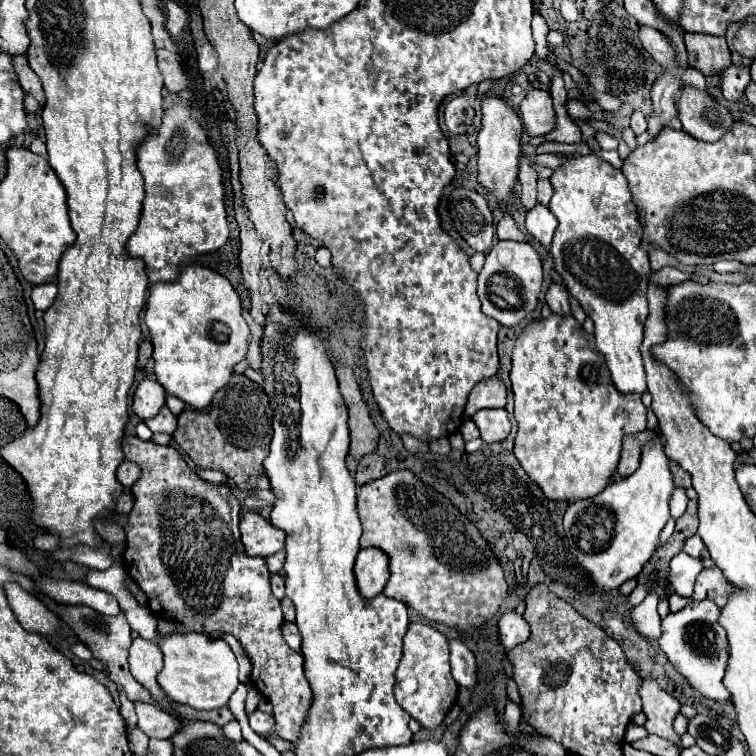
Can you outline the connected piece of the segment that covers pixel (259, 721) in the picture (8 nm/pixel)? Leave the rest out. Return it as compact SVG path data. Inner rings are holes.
M255 710L255 712L249 714L249 724L251 724L251 728L253 728L259 736L263 736L263 738L267 738L269 734L273 734L273 728L275 728L273 716L271 716L271 714L265 714L265 712L261 712L261 710Z

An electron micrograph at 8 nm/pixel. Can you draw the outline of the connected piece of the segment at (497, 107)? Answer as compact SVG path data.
M483 98L481 104L483 120L481 120L481 130L477 138L479 146L479 182L483 188L487 188L497 204L507 204L513 196L513 186L517 182L517 172L519 172L519 154L521 154L521 134L523 134L523 124L519 120L519 114L513 106L509 106L503 98Z

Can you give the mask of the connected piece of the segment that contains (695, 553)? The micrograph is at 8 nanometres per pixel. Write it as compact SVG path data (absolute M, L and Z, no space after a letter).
M695 534L695 536L691 536L691 538L687 538L685 540L685 544L683 544L683 552L685 554L689 554L689 556L693 556L693 558L699 558L701 556L701 550L703 550L703 540Z

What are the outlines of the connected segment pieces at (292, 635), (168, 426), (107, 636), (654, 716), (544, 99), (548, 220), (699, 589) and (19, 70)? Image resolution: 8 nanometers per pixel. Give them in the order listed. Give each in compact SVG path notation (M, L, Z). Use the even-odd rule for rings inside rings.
M285 622L285 626L283 626L283 638L285 638L285 642L293 648L293 650L299 650L301 648L301 636L299 636L299 630L297 630L297 626L293 624L293 622Z
M163 406L159 410L157 416L145 420L145 424L149 426L151 432L165 432L165 434L173 434L177 430L177 418L169 412L167 406Z
M43 598L43 602L45 602L53 612L57 612L57 614L71 626L71 630L79 636L79 640L93 652L93 656L105 664L107 678L109 678L117 688L123 688L123 692L127 694L127 698L129 698L131 702L141 700L141 702L157 704L157 702L153 700L153 696L149 694L149 690L147 690L145 686L141 686L141 684L131 676L131 672L129 672L129 666L127 666L127 650L129 650L129 644L131 644L131 628L129 628L129 624L127 624L127 620L125 620L123 614L111 618L111 616L97 614L95 610L91 610L91 608L87 608L87 606L81 606L81 604L79 604L79 606L67 606L67 608L63 610L63 604L57 604L57 602L47 600L47 598Z
M643 680L641 688L639 688L639 696L643 698L643 712L647 716L645 722L645 730L649 734L657 734L661 738L673 740L675 744L679 744L679 736L673 732L673 720L679 712L679 702L667 694L657 680Z
M529 90L519 106L525 132L529 136L543 136L555 128L555 110L551 94L543 90Z
M537 204L527 212L527 232L543 246L551 246L555 228L557 228L557 218L549 212L547 206Z
M709 568L703 570L697 576L695 582L695 592L693 592L693 600L713 600L717 606L725 606L725 600L729 596L729 584L725 584L725 578L721 576L719 568Z
M13 56L13 70L15 70L15 74L19 78L19 84L21 84L25 94L37 94L37 92L43 90L39 76L31 70L25 56Z

